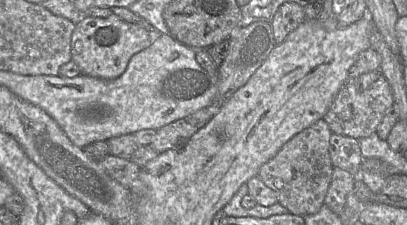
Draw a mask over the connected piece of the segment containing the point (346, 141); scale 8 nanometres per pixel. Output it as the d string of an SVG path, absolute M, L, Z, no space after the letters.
M331 133L329 153L333 167L346 170L358 178L363 161L358 139Z

